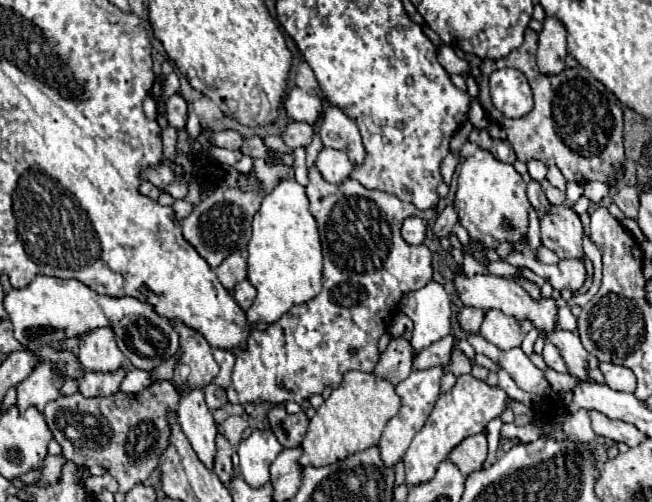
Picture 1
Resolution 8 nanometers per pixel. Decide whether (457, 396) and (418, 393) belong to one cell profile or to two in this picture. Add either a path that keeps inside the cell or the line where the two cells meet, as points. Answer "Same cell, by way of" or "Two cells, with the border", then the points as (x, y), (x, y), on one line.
Two cells, with the border (402, 458), (413, 441), (415, 434), (425, 425), (440, 393)

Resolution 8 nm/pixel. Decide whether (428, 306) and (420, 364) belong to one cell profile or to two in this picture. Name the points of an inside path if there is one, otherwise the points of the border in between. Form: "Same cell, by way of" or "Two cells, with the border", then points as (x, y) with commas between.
Two cells, with the border (414, 357), (419, 355), (420, 351), (426, 350), (431, 344), (451, 334)

